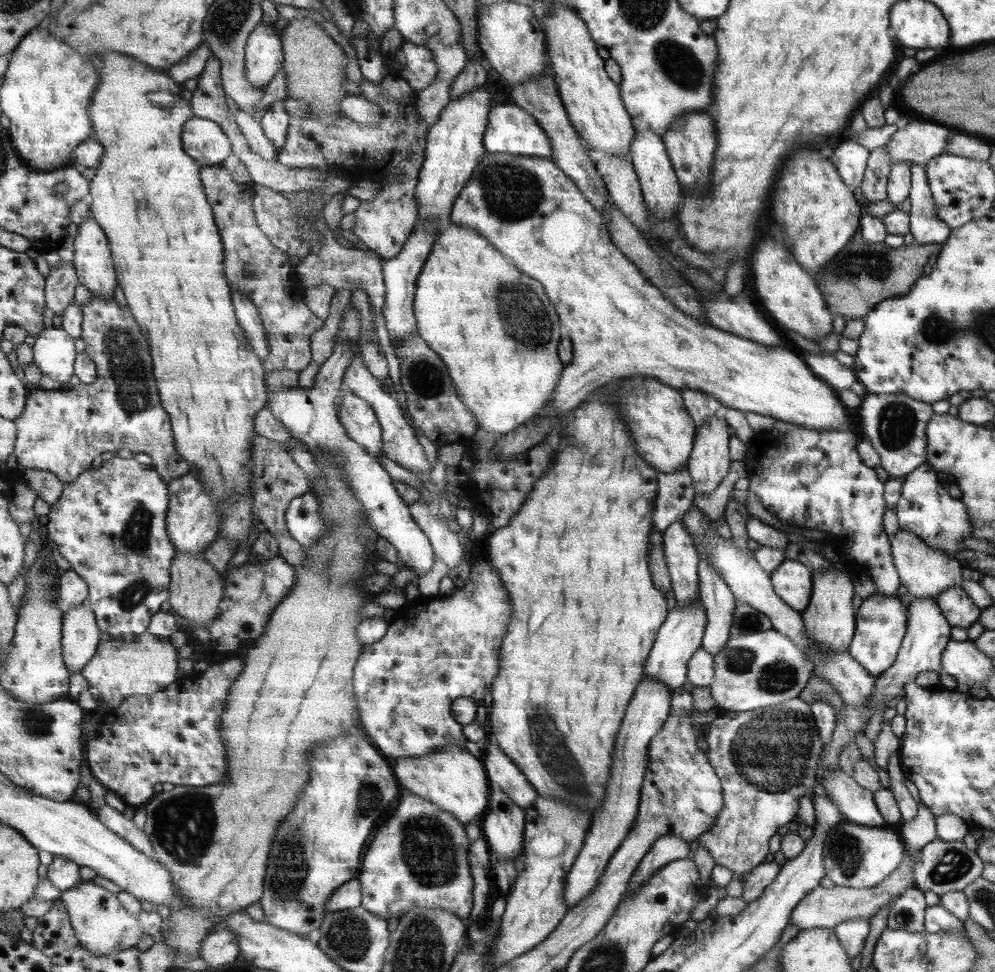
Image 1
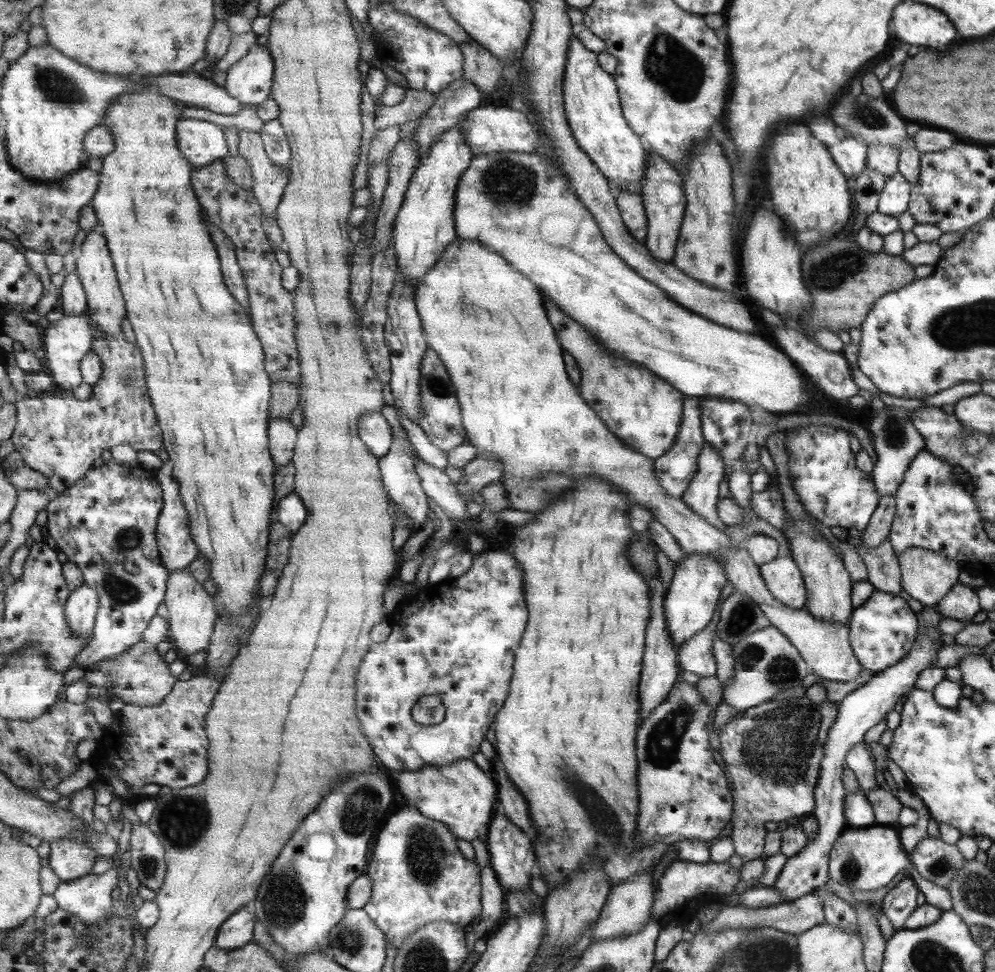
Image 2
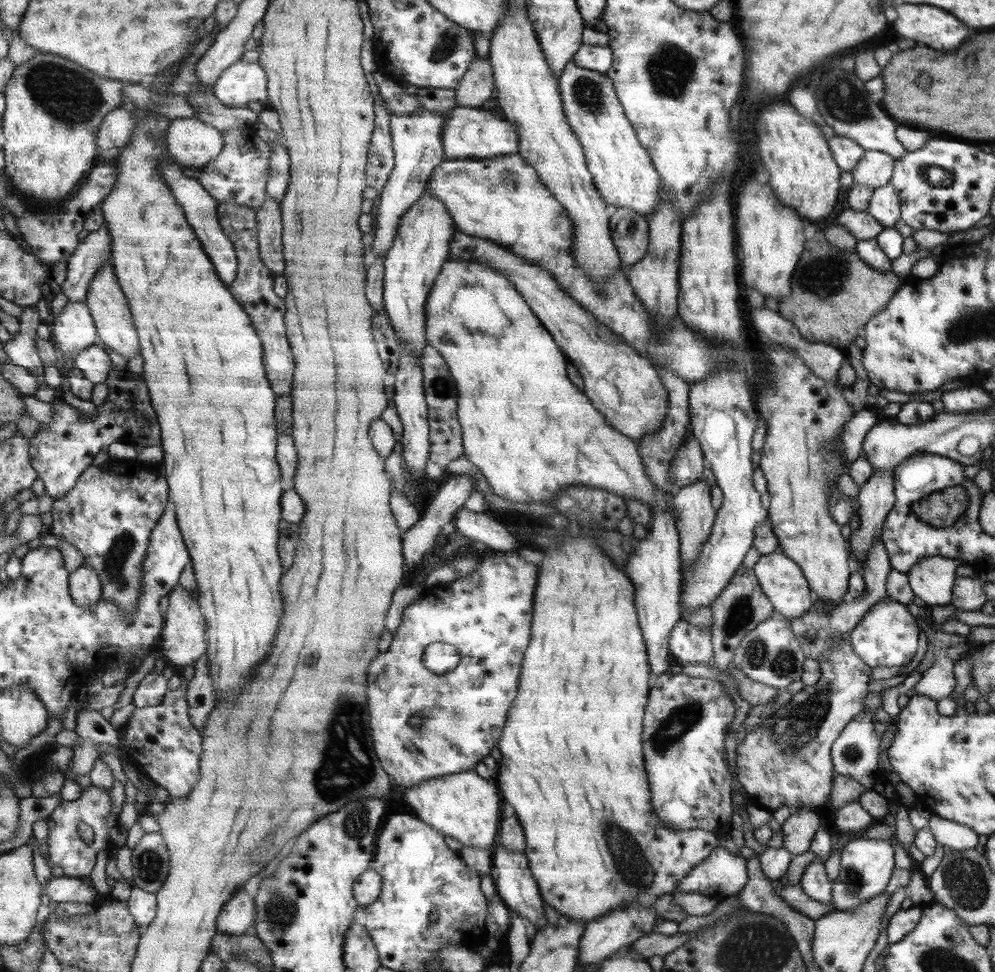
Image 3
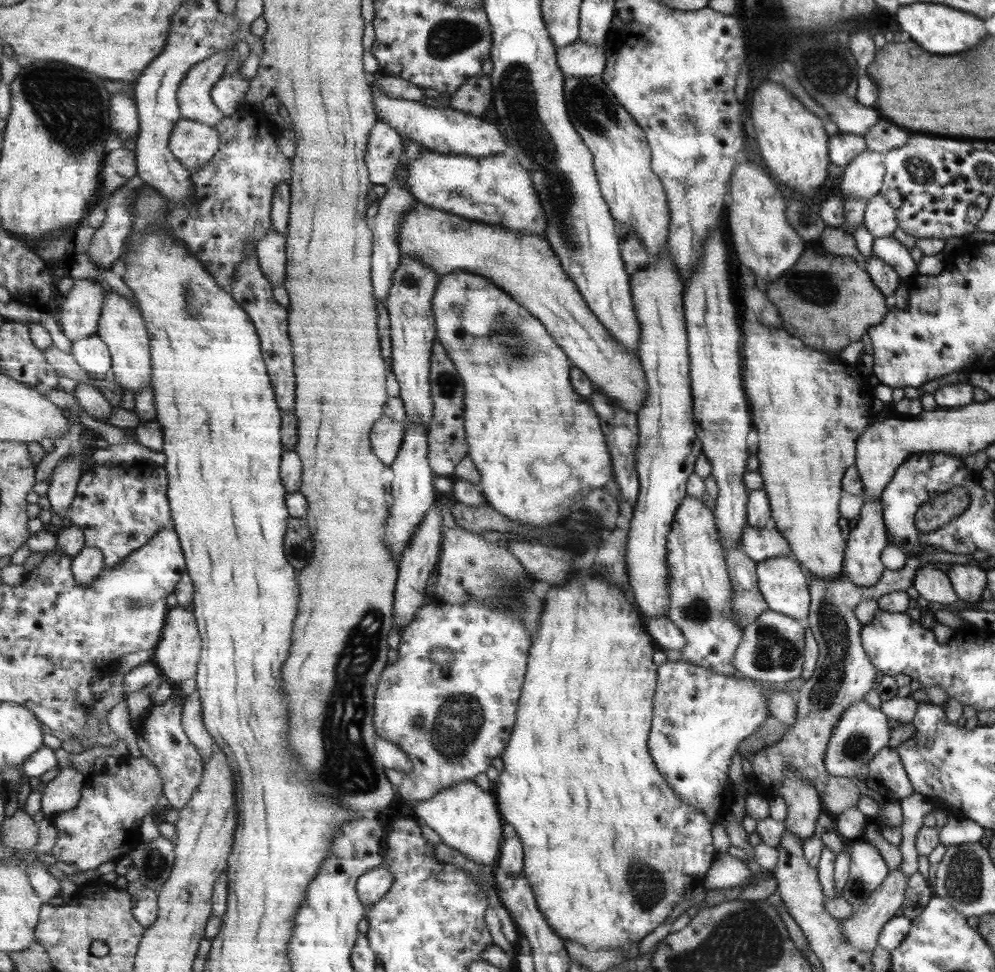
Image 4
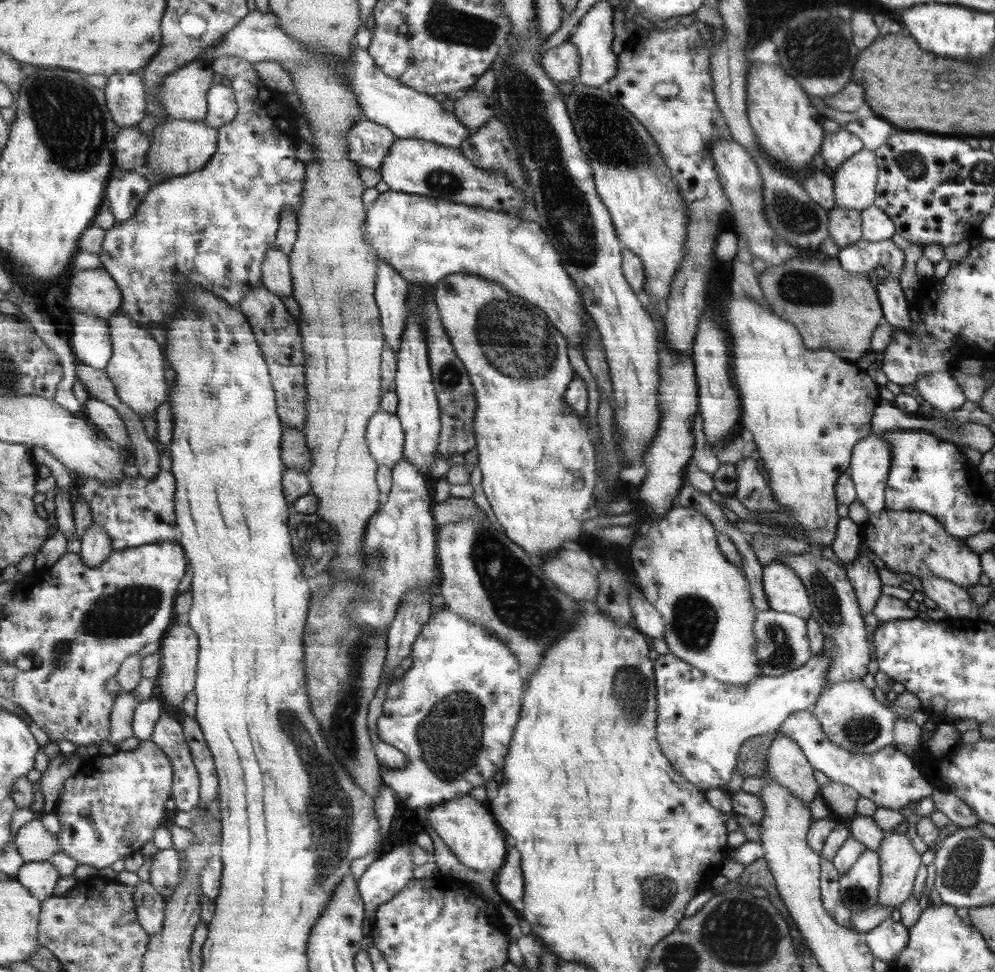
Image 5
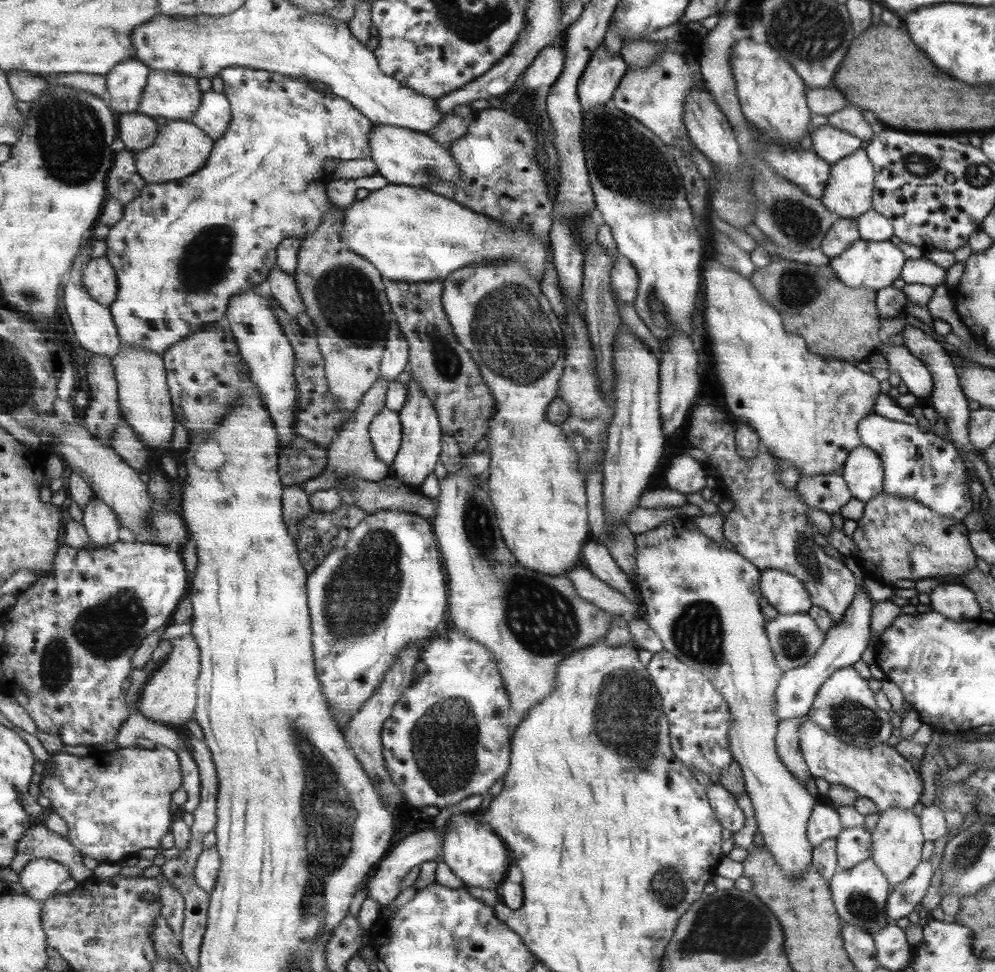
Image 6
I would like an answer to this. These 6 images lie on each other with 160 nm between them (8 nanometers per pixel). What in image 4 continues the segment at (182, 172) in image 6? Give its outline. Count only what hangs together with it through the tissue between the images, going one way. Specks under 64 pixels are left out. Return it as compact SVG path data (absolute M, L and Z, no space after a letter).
M181 118L170 137L171 151L192 173L213 160L221 148L218 129L196 120Z

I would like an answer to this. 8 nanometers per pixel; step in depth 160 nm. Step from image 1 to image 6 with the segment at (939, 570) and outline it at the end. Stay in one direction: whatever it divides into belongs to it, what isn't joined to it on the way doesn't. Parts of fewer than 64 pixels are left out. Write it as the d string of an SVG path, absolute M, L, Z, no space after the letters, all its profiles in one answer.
M939 584L929 595L930 610L949 621L974 621L979 616L975 594L961 584Z

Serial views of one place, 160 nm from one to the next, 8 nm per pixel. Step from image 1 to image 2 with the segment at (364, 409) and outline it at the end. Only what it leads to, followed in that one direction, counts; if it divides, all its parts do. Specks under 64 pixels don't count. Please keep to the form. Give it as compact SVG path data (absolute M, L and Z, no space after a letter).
M382 412L367 413L359 419L359 424L360 435L371 452L379 458L385 456L393 446L394 434Z

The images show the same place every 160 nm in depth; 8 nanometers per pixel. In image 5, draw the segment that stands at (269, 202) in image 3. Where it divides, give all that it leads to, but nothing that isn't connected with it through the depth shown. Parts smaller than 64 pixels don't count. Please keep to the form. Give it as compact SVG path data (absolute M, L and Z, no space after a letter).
M272 248L264 260L263 285L282 299L294 296L290 257L278 248Z

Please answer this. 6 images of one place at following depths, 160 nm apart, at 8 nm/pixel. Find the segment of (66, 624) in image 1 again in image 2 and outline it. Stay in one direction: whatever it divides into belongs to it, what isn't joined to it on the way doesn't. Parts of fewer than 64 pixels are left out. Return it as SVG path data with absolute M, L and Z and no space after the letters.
M85 581L70 593L68 600L68 623L73 634L82 639L94 637L96 616L100 607L100 592Z

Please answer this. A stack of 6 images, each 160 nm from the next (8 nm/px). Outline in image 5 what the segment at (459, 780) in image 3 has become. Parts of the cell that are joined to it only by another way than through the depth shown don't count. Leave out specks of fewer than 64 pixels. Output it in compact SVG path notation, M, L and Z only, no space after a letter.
M467 794L463 798L453 799L448 803L433 807L428 814L425 824L430 825L448 844L449 849L457 856L461 864L479 873L489 870L494 877L505 867L507 849L511 840L497 823L487 802L479 802Z

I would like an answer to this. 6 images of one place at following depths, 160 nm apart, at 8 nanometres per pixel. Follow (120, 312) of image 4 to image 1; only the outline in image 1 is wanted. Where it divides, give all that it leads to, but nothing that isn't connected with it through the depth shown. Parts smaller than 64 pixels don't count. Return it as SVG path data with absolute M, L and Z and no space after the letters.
M93 218L80 225L80 233L75 239L74 267L77 269L80 284L85 286L93 296L113 298L115 288L120 286L112 248L104 228Z

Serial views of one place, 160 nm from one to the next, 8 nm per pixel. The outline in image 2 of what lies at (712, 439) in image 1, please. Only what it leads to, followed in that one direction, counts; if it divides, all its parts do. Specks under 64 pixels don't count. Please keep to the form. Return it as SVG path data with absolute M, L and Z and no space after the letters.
M704 443L698 456L697 472L681 500L707 524L724 531L728 526L721 522L716 513L718 486L724 480L724 464L715 448Z

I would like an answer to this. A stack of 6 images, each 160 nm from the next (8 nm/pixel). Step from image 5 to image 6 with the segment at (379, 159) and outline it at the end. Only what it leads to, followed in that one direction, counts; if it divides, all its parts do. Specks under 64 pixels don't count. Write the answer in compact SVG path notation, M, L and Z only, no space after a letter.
M229 67L221 71L219 76L224 82L223 92L228 96L232 108L232 123L225 136L215 141L215 148L208 163L195 174L181 180L163 184L148 184L143 188L141 194L126 204L124 209L124 219L112 227L106 240L106 257L112 262L119 276L120 291L115 302L110 306L112 315L116 322L119 338L124 345L135 347L135 349L145 349L157 356L164 355L173 345L181 343L189 336L189 332L196 333L203 327L211 323L226 323L226 312L228 311L233 296L240 295L247 289L265 284L269 278L272 268L278 264L277 252L280 244L296 236L304 240L313 234L323 223L326 214L334 209L334 204L329 201L329 196L323 192L307 190L313 188L315 182L323 180L323 172L327 160L339 158L340 160L357 160L369 158L372 155L371 136L372 120L365 116L360 109L355 108L347 99L337 96L334 92L319 92L313 88L310 78L299 77L298 79L274 72L267 72L261 69L245 67Z

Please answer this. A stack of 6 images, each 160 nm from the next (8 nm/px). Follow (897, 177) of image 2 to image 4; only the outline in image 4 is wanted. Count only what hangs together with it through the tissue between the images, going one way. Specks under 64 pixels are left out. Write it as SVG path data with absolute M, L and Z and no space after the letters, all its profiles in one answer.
M877 194L865 203L862 225L875 239L890 236L893 230L899 226L899 222L896 220L892 205L880 194Z

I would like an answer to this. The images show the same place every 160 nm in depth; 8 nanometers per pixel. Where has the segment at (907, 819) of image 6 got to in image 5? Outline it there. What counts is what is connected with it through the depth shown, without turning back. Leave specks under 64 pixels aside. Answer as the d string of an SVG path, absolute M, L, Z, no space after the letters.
M893 829L884 832L876 854L880 858L880 889L876 905L897 908L913 890L919 854L905 834L895 834Z

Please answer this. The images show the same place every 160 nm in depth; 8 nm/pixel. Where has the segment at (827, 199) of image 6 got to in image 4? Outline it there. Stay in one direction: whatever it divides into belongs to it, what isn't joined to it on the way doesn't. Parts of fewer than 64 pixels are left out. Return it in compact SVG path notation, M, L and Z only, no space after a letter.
M865 150L842 169L839 190L844 198L860 198L866 203L878 194L883 180L882 154Z

